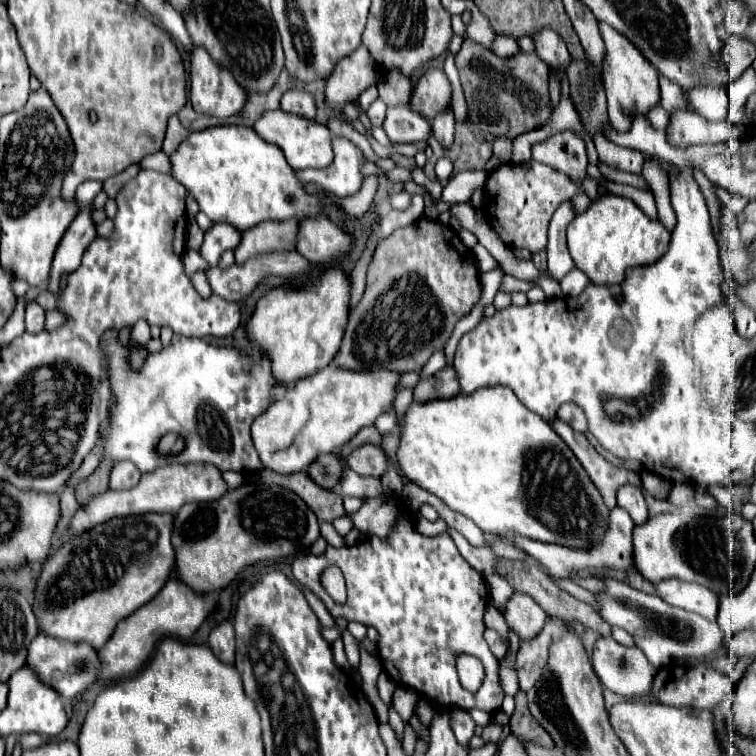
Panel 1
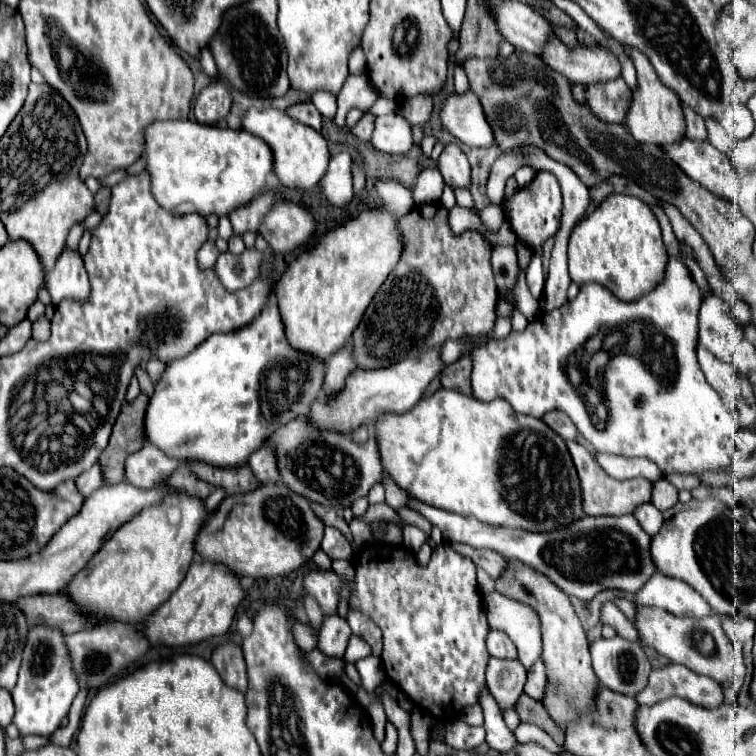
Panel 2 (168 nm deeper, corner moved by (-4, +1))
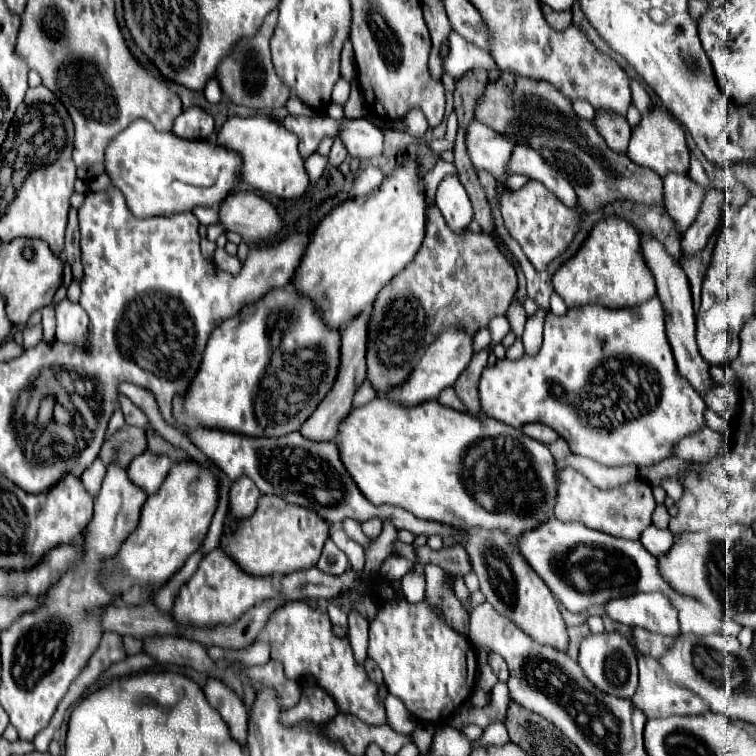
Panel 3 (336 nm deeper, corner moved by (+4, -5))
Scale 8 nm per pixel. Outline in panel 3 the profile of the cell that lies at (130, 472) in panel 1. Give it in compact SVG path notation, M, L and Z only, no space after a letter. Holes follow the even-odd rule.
M146 450L144 454L136 456L128 466L130 480L144 488L148 494L156 494L164 478L168 476L168 470L172 466L172 460L166 454L154 454Z

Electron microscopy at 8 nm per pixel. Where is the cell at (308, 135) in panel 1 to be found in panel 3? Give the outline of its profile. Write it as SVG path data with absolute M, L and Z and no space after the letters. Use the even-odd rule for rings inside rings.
M232 116L220 128L216 144L240 154L242 158L240 180L250 184L254 190L274 194L278 198L300 198L304 194L308 186L304 160L300 158L296 136L284 130L280 122L268 116L250 116L250 118Z

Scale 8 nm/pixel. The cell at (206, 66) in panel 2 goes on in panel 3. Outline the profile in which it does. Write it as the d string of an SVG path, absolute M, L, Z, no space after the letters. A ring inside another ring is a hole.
M212 78L212 80L206 84L204 96L206 96L206 100L208 100L210 104L218 104L218 102L222 100L222 90L220 90L220 84L218 84L216 78Z

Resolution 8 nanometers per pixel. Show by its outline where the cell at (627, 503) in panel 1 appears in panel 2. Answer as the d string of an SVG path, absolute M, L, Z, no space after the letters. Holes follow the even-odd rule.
M652 502L640 504L640 508L636 508L636 512L634 512L634 518L636 518L638 524L644 528L644 532L648 532L650 536L656 534L656 532L660 530L662 522L664 522L660 510L658 510Z

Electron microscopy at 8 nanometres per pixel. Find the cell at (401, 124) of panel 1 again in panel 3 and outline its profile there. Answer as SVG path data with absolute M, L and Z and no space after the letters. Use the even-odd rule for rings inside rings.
M342 118L338 138L342 140L342 144L350 156L368 160L372 156L382 154L384 134L378 126L374 126L366 118L360 118L360 120Z

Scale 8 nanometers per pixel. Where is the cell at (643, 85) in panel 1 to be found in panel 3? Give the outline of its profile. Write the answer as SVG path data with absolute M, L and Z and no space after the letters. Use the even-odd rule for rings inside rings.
M656 106L650 114L644 114L638 128L632 130L628 158L632 158L632 162L636 162L638 166L654 170L656 174L660 174L660 178L666 178L666 174L670 172L688 174L690 168L690 150L686 146L684 130L680 128L680 124L676 124L668 114L664 114Z

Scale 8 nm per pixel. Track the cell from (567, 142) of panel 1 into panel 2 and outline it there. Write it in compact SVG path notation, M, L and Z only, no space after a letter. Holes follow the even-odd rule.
M618 76L616 80L604 80L604 84L592 84L592 88L584 88L584 92L586 92L584 102L594 116L598 116L604 122L622 122L624 120L624 114L630 106L630 88L622 76Z

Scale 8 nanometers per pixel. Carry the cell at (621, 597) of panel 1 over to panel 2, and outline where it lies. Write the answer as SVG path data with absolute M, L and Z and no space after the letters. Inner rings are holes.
M636 606L634 626L636 626L640 642L644 646L654 648L662 656L668 656L674 664L682 664L698 674L712 676L722 686L730 684L734 692L740 692L742 680L740 680L740 674L736 674L738 656L734 654L730 638L726 636L724 628L720 626L720 614L710 614L710 616L704 616L698 620L692 616L672 616L670 612L664 612L662 608Z

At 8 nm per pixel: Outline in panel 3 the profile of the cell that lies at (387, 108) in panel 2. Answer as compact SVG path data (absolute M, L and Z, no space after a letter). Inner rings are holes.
M286 116L284 126L288 132L298 136L302 158L314 154L324 136L336 136L340 132L338 120L332 120L330 116Z

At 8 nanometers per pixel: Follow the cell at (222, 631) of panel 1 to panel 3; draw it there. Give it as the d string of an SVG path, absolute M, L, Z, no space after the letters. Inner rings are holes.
M208 680L204 688L208 704L222 716L222 720L230 728L232 740L236 740L242 748L246 748L246 730L248 730L248 714L242 700L228 690L218 680Z

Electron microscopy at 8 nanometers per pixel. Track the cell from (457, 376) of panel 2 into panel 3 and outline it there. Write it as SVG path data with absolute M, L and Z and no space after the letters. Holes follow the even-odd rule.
M492 344L482 348L478 354L474 354L472 362L468 364L468 368L462 372L462 376L458 378L458 382L454 384L454 390L458 394L458 398L468 406L470 414L480 414L480 398L478 398L478 382L480 382L480 374L484 370L484 366L488 364L488 356L492 352Z

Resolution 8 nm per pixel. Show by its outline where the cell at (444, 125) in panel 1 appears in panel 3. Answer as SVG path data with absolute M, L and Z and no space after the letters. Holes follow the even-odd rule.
M448 176L442 180L442 184L436 190L434 198L436 206L440 208L444 220L448 222L448 228L456 234L464 234L474 218L468 194L460 180L456 176Z

